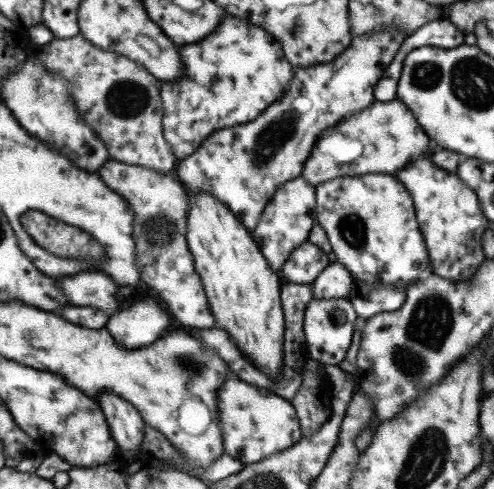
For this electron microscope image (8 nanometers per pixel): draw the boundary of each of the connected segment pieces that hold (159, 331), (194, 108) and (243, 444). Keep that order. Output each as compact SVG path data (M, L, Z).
M139 300L133 308L123 308L121 314L111 315L107 328L117 343L127 349L142 349L163 336L171 326L173 316L163 302Z
M229 16L209 40L203 40L201 44L183 46L181 54L187 64L187 76L175 82L162 82L162 99L164 100L164 134L172 144L179 161L189 158L205 139L215 131L234 127L240 124L253 122L258 116L265 113L269 107L277 103L285 96L285 92L291 88L291 82L295 78L296 68L285 58L284 44L277 40L273 34L251 22L243 22L235 16Z
M236 376L229 378L227 384L221 388L219 408L225 432L225 446L229 448L231 456L247 466L259 463L289 446L293 447L293 444L297 445L305 436L301 432L302 424L293 404L277 394Z

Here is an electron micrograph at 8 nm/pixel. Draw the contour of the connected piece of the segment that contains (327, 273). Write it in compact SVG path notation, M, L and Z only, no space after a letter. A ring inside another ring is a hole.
M335 261L325 266L310 285L313 299L347 298L353 288L353 278L342 264Z

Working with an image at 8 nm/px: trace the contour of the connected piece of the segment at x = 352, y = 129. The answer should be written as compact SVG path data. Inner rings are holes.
M397 98L390 101L373 101L348 119L341 120L318 135L311 154L305 163L302 176L314 187L319 183L340 176L355 176L365 173L393 175L407 166L413 158L433 154L436 144L419 127L412 112Z

